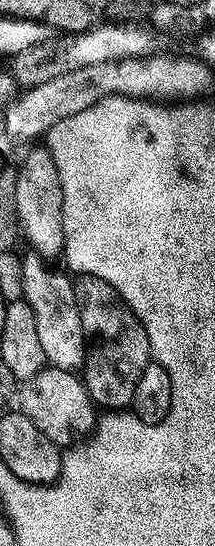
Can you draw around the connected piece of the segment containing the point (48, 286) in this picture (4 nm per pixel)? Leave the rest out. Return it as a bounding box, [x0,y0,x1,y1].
[23,252,87,371]

